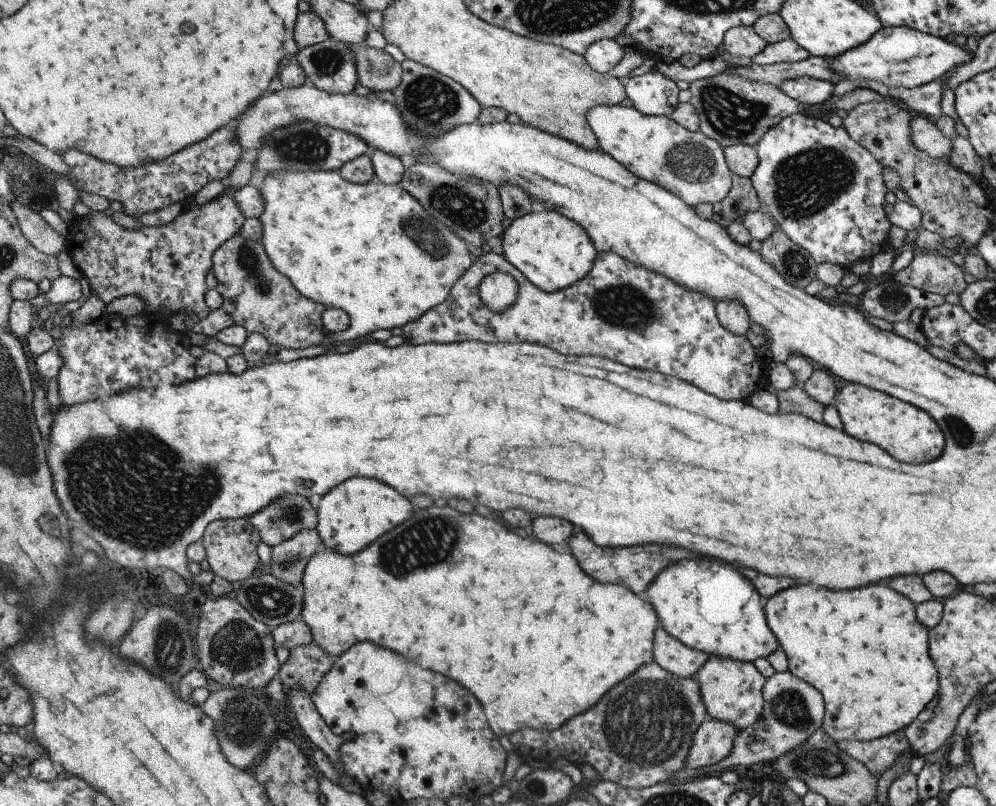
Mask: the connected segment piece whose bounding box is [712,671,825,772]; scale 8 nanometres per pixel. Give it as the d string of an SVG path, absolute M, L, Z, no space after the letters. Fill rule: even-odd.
M789 671L778 672L772 678L766 679L763 687L763 700L764 712L762 718L754 726L748 726L748 728L739 732L736 738L734 738L732 753L726 760L722 760L715 765L712 768L713 770L723 772L726 768L732 768L732 766L738 766L738 764L751 768L756 768L759 764L763 767L765 765L770 766L782 754L788 754L790 750L800 748L816 730L820 730L822 727L825 716L825 703L822 694L818 690L813 689L804 680L793 676Z

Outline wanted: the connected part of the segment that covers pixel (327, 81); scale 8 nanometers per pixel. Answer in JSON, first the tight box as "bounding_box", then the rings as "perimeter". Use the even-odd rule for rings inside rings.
{"bounding_box":[296,37,358,95],"perimeter":[[[330,37],[327,41],[299,50],[296,54],[298,66],[318,90],[348,95],[358,84],[354,56],[348,48],[350,45]]]}

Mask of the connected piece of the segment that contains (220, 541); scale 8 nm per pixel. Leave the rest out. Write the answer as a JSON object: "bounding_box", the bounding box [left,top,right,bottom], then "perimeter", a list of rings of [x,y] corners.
{"bounding_box":[202,517,260,583],"perimeter":[[[248,517],[216,520],[207,527],[202,539],[210,569],[214,575],[216,574],[230,583],[242,582],[256,570],[258,542],[260,542],[258,530],[254,528]]]}

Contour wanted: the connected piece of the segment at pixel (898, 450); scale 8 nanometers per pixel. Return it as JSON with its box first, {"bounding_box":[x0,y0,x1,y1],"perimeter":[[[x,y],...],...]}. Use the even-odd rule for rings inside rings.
{"bounding_box":[835,384,944,462],"perimeter":[[[847,384],[837,393],[835,408],[840,414],[843,431],[862,442],[874,442],[900,462],[930,462],[944,450],[944,434],[924,410],[862,384]]]}

